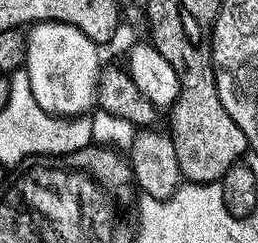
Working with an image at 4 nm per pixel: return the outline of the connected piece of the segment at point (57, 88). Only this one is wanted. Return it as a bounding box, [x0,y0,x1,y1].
[24,21,103,118]

